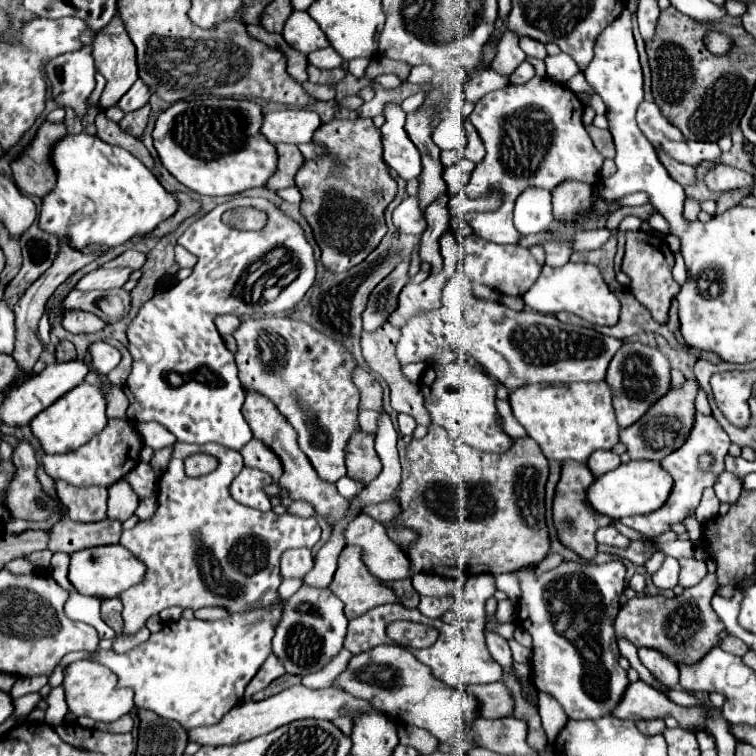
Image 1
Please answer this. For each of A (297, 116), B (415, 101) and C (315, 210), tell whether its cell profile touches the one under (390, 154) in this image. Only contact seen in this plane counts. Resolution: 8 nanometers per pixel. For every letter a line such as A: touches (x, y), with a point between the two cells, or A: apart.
A: apart
B: touches (403, 109)
C: touches (383, 149)

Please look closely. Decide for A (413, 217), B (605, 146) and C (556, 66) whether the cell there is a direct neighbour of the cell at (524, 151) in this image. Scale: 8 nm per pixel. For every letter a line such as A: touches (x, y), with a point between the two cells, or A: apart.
A: apart
B: touches (594, 144)
C: touches (555, 81)

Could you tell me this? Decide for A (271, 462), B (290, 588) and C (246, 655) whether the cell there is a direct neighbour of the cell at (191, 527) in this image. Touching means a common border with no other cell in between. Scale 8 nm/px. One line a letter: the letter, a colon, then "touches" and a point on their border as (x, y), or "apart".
A: touches (242, 458)
B: touches (277, 589)
C: touches (255, 607)

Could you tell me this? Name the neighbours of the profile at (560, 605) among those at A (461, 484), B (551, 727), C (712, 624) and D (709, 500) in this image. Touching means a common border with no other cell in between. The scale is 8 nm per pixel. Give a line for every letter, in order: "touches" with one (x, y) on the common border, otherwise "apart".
A: touches (525, 568)
B: touches (558, 701)
C: touches (614, 622)
D: apart

